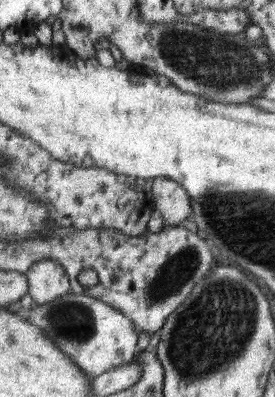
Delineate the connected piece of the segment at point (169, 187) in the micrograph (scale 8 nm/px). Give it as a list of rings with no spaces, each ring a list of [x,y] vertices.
[[[165,177],[153,180],[153,203],[161,215],[164,225],[179,226],[185,221],[193,207],[189,194],[180,183]]]

